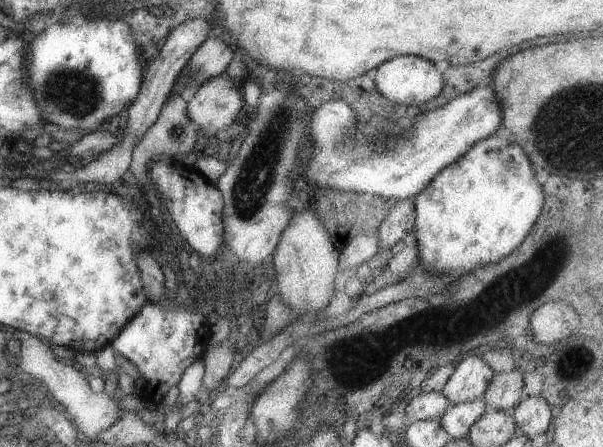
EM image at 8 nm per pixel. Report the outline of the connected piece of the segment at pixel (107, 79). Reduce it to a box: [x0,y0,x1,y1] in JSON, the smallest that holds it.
[26,16,142,131]

